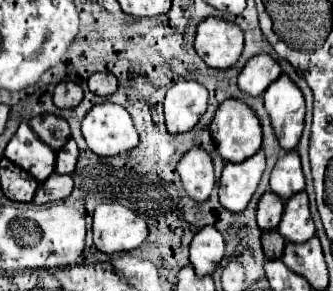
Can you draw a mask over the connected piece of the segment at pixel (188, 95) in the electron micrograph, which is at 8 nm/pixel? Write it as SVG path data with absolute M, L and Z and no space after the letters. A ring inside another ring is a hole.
M180 81L168 89L164 99L166 129L172 135L190 131L206 111L208 91L196 81Z

